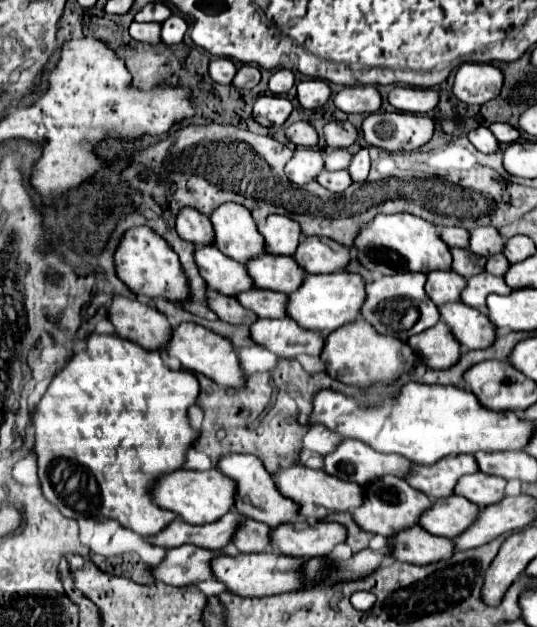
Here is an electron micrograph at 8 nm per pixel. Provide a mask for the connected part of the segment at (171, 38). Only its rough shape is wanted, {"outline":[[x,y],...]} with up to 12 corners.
{"outline":[[182,16],[162,24],[162,42],[180,44],[188,30]]}

